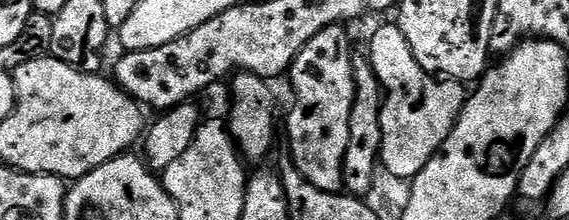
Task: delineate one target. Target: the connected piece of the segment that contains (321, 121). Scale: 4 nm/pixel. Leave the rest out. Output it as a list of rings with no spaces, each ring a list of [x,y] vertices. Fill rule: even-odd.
[[[340,26],[322,30],[296,55],[290,69],[296,101],[288,112],[292,163],[318,190],[337,194],[345,191],[344,159],[346,146],[350,146],[350,110],[354,106],[358,75],[352,68],[352,44],[344,31]]]

